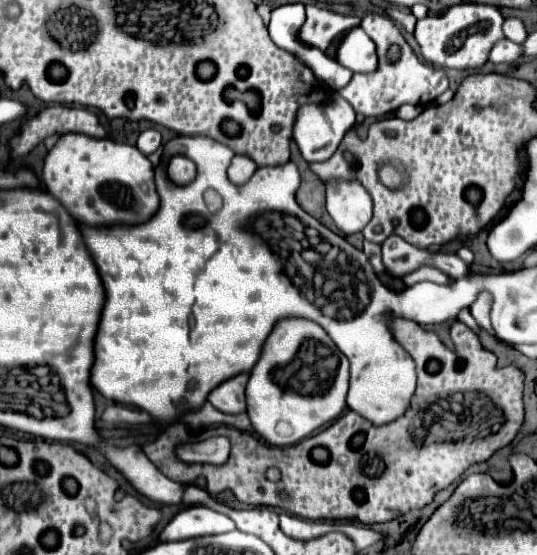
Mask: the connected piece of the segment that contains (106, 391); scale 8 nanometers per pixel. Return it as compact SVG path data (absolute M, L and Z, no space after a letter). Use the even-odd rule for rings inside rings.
M176 135L174 139L170 139L164 145L164 155L162 157L172 157L172 155L184 155L188 159L192 159L196 163L196 179L184 187L174 185L166 171L164 165L166 161L162 161L162 165L156 169L156 183L158 183L158 195L162 205L158 207L158 213L154 213L154 217L150 221L146 221L146 225L134 225L134 229L126 229L126 225L118 225L118 229L90 229L88 225L78 223L78 229L84 237L84 243L98 267L98 275L104 283L104 291L106 291L106 303L102 307L102 315L100 315L100 325L94 337L94 363L90 369L90 383L94 389L98 389L106 399L124 403L124 405L132 405L138 409L148 411L156 421L160 421L162 425L170 425L174 423L182 413L186 411L194 411L198 407L202 407L202 403L206 401L206 395L220 385L222 381L238 375L238 373L248 373L252 369L252 365L258 361L260 357L260 349L262 343L266 341L268 333L274 327L274 321L280 321L284 317L308 317L312 321L316 321L318 325L322 325L332 341L336 343L336 347L348 357L350 361L350 391L348 391L348 407L356 413L360 413L362 417L366 417L368 421L372 421L374 425L386 425L394 419L398 419L406 407L410 405L410 397L416 389L416 371L414 371L414 359L400 346L396 341L392 341L392 335L388 333L388 325L386 319L382 319L382 283L376 277L376 273L372 271L366 255L358 249L354 249L344 237L332 233L330 229L326 229L320 221L316 221L312 215L308 215L300 205L296 205L296 191L300 185L300 175L298 169L292 161L278 165L278 167L260 167L256 169L256 173L252 175L252 179L246 185L234 185L230 183L230 179L226 177L226 169L228 169L228 147L210 139L210 137L186 137L186 135ZM306 267L322 267L322 275L318 277L318 269L310 269L306 271ZM292 277L298 277L298 289L292 281ZM188 381L196 381L196 389L188 391Z

